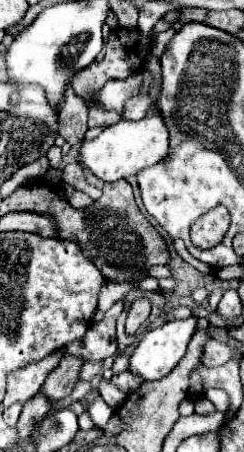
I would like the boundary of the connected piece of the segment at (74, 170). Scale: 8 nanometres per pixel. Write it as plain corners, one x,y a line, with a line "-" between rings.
70,163
70,165
66,165
66,167
62,169
62,181
68,183
68,185
72,185
76,191
86,193
92,201
96,201
96,199
102,195
100,189
92,187
92,185
86,181
84,171
82,171
82,167
80,167
78,163

